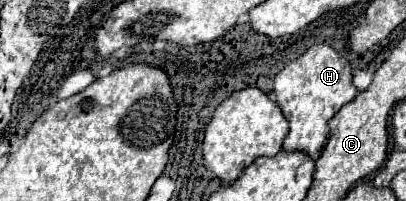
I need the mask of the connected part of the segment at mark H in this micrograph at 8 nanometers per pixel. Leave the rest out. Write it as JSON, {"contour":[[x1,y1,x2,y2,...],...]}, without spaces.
{"contour":[[316,44,276,74,274,94,284,118,290,124,290,132,284,140,282,150,304,150,312,160,318,160,328,138,328,120,344,104,354,100,358,90,352,86,350,62,340,56,332,46]]}

